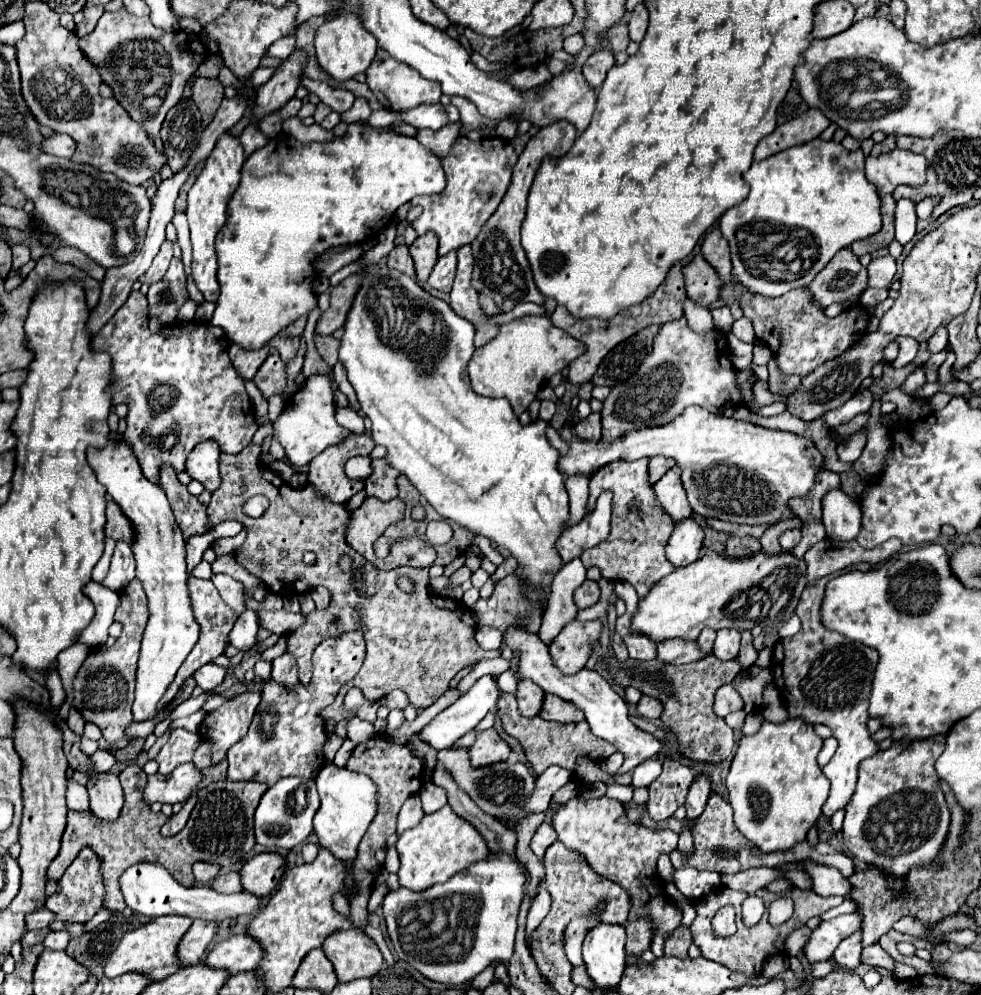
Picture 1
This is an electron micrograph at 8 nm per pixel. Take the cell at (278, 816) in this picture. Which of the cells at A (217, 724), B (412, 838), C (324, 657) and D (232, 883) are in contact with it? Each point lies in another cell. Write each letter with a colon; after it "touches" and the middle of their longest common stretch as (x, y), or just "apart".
A: apart
B: apart
C: touches (292, 776)
D: apart

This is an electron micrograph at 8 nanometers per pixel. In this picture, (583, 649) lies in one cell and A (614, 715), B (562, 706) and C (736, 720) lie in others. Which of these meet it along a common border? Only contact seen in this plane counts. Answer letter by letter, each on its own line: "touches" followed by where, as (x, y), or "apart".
A: touches (557, 667)
B: apart
C: apart

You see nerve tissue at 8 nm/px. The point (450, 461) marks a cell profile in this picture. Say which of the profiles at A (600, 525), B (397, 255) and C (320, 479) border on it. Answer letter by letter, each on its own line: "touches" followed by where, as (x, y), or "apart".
A: touches (556, 549)
B: touches (398, 271)
C: touches (373, 440)

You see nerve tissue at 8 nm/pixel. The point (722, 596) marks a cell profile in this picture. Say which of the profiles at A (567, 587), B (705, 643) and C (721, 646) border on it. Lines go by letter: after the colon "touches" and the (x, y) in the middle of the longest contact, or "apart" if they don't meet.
A: apart
B: touches (704, 629)
C: touches (729, 627)

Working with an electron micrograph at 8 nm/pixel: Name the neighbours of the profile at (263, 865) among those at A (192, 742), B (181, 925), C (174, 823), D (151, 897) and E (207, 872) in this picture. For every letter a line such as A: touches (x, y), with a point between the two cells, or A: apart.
A: apart
B: apart
C: apart
D: touches (252, 894)
E: apart

